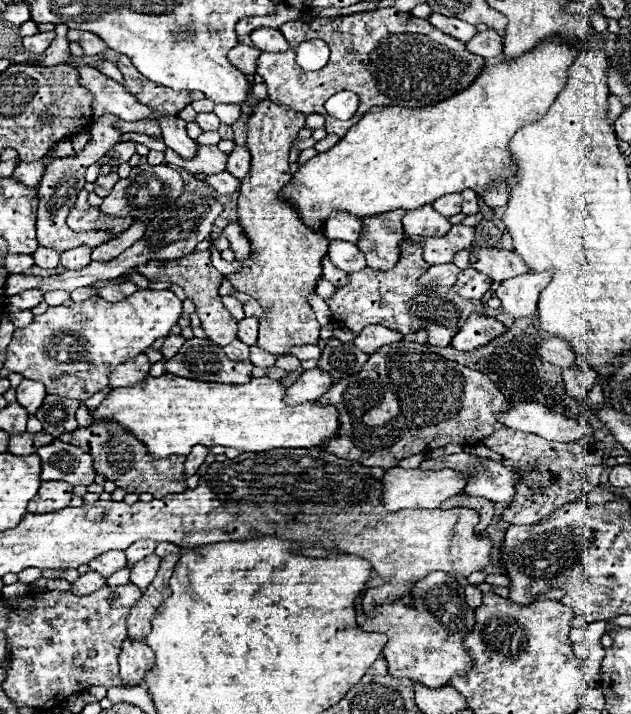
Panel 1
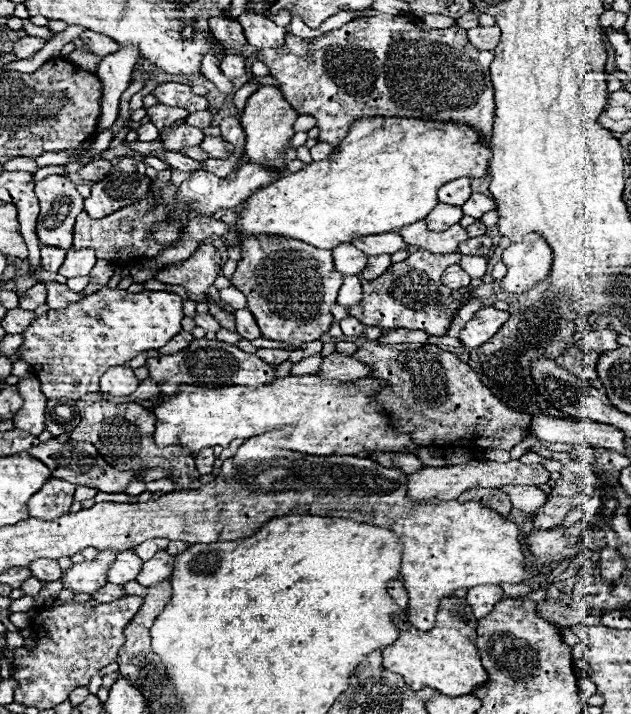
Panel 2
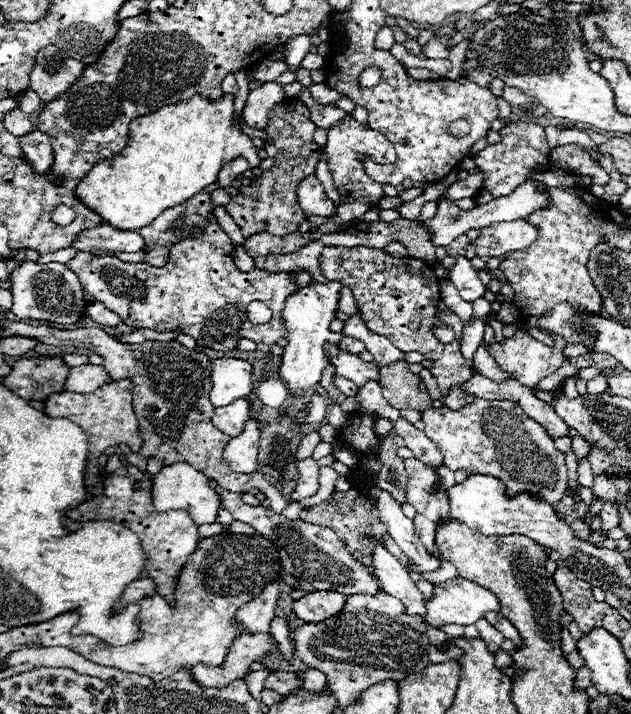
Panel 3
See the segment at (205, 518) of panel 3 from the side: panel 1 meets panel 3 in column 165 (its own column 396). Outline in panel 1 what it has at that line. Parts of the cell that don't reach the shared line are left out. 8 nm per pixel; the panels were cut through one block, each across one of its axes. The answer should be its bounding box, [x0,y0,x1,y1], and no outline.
[382,468,468,512]

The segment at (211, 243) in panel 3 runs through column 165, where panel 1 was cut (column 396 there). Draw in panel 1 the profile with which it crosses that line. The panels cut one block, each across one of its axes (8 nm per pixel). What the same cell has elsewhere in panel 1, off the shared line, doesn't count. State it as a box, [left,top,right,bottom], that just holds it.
[326,240,484,346]

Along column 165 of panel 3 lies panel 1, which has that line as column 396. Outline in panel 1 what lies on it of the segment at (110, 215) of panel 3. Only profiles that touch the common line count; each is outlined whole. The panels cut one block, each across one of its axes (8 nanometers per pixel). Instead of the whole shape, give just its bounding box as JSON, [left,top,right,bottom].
[280,40,578,232]

